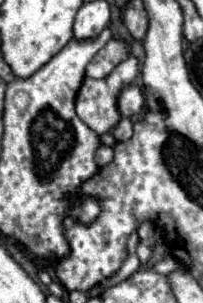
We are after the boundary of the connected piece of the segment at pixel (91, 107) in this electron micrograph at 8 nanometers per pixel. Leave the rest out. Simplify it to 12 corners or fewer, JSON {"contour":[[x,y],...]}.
{"contour":[[130,56],[104,79],[84,79],[76,95],[78,117],[96,133],[120,119],[116,97],[134,81]]}

